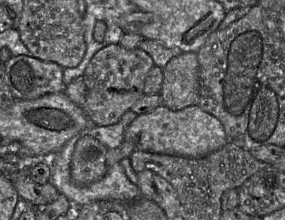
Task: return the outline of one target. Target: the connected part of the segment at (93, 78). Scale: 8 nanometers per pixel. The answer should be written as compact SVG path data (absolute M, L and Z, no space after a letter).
M111 44L99 50L83 74L86 99L82 109L92 124L110 126L117 123L144 95L145 79L154 66L151 56L139 48L129 51L118 44Z

